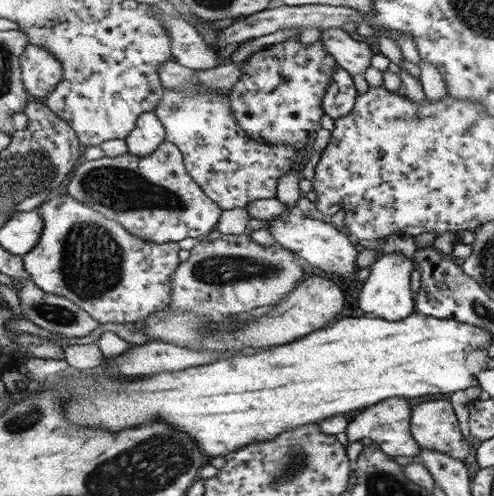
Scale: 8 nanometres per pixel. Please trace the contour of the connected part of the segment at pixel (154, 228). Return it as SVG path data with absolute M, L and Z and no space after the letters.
M165 142L151 155L143 157L126 152L115 157L103 156L98 160L85 161L76 168L67 187L70 196L103 213L108 219L120 221L132 236L152 244L178 243L184 238L207 237L212 228L219 224L218 218L221 218L222 210L219 205L192 180L191 174L187 172L182 150L170 142Z

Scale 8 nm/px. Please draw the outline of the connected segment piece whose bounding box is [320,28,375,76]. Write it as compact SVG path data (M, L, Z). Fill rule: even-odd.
M343 28L321 30L321 38L327 51L335 57L336 62L352 76L364 74L371 65L375 46L365 41L352 38Z

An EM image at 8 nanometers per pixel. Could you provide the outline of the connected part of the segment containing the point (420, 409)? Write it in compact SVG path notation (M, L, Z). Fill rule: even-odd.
M431 397L416 405L411 412L411 433L422 449L440 451L461 461L470 452L449 400Z

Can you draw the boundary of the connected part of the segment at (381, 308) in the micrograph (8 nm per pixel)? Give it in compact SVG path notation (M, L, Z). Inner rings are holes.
M402 253L379 254L376 262L371 265L369 277L364 277L364 283L358 295L359 307L366 316L396 322L412 315L415 299L410 289L410 274L414 268L417 268L415 259L408 258Z

